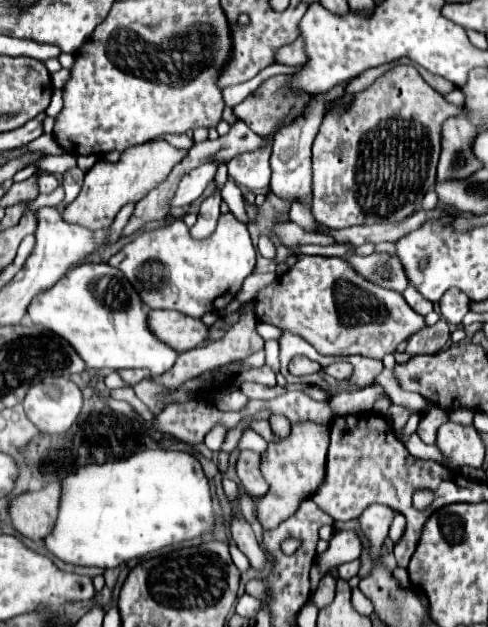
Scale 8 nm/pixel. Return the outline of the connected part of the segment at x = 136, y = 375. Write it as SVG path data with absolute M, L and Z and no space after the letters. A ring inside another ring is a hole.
M123 369L123 371L119 371L119 375L123 377L123 381L135 385L135 383L147 379L151 373L149 373L149 369Z

